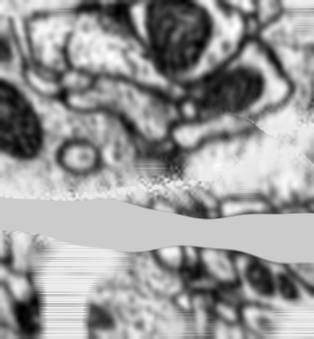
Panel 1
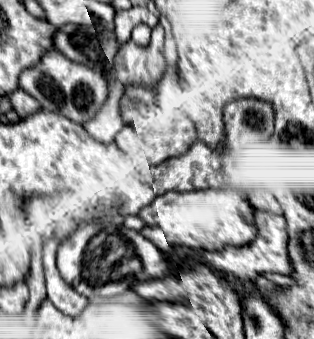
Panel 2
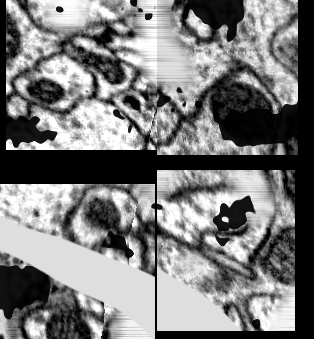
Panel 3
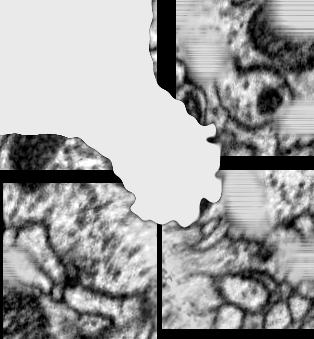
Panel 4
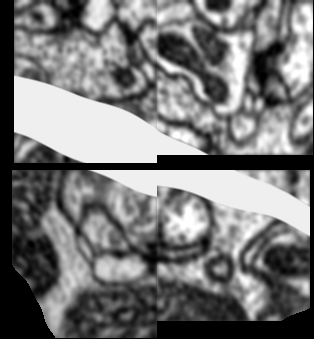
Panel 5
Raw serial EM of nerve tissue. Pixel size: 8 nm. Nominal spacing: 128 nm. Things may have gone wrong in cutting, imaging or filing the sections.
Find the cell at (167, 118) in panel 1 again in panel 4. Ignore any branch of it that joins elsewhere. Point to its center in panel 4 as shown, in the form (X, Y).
(45, 162)

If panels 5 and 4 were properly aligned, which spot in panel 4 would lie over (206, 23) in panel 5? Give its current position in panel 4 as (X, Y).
(233, 121)

